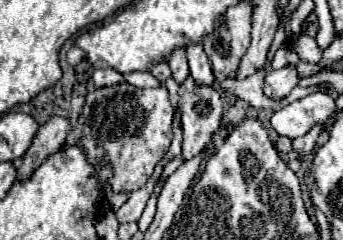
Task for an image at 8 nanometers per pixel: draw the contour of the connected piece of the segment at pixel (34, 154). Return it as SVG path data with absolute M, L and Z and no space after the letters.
M53 116L47 124L39 126L29 150L23 156L23 164L17 168L17 180L23 182L27 178L33 176L33 172L57 150L61 150L61 146L65 144L67 134L71 132L71 124L67 118L59 118Z

